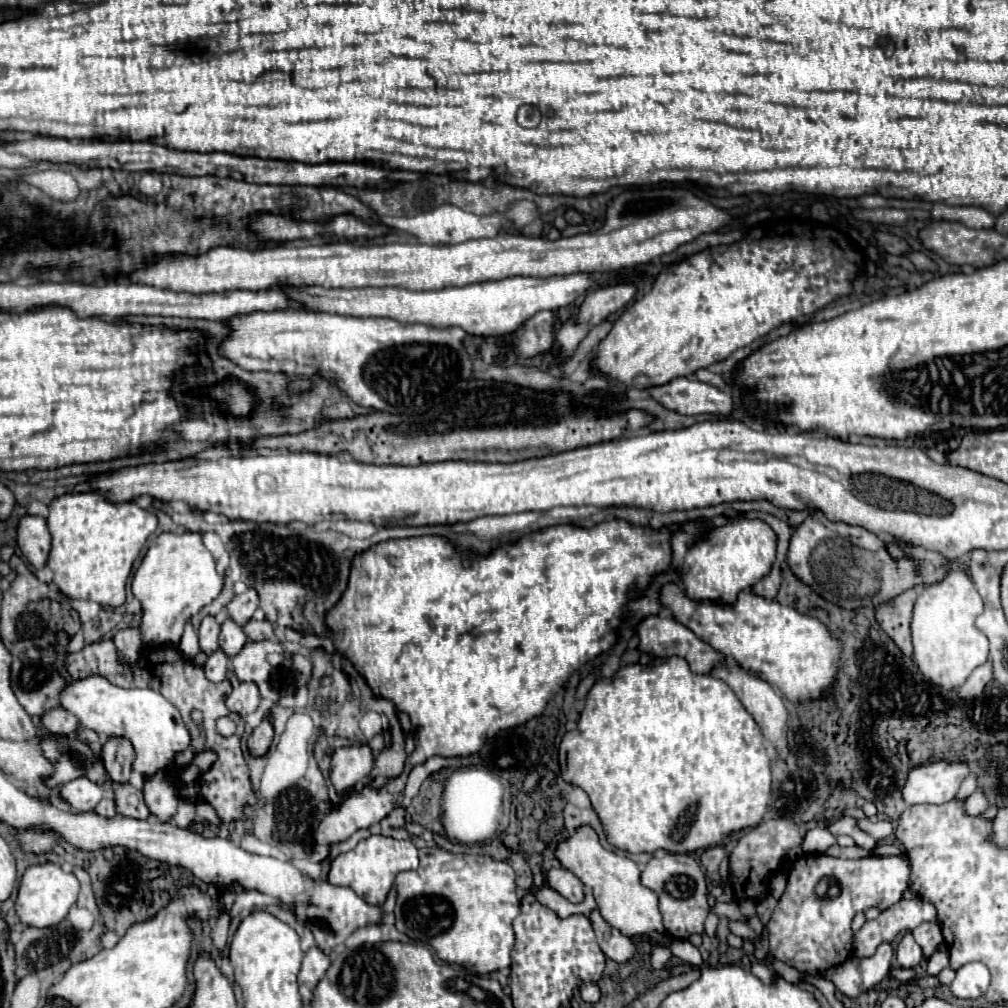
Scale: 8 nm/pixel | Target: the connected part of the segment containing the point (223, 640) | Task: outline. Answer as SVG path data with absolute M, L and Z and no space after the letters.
M226 619L226 623L222 625L222 631L220 631L220 649L228 655L228 657L234 657L242 651L242 647L248 643L248 637L244 635L242 627L236 625L234 621Z

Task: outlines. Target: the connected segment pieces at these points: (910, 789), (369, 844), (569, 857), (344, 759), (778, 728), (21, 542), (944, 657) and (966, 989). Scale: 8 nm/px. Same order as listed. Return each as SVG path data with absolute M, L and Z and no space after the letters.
M928 763L924 767L910 769L906 789L902 789L904 801L908 805L934 803L942 805L954 799L960 783L968 775L968 765L964 763Z
M370 835L368 839L362 839L352 851L340 853L332 861L328 881L332 885L352 887L360 897L366 897L366 901L370 901L372 905L382 905L396 875L416 867L418 867L418 849L412 841L398 841L384 835Z
M588 825L578 827L574 835L558 843L554 855L564 869L572 871L588 889L592 889L602 917L614 929L622 931L628 937L648 933L656 937L660 945L670 943L670 937L666 937L666 929L662 925L662 915L658 911L658 897L654 891L642 887L638 865L626 855L618 855L614 851L604 849L592 827Z
M340 747L332 755L330 763L330 785L338 795L352 789L362 777L372 769L374 757L370 749L364 747Z
M722 659L712 671L710 671L710 677L716 677L716 679L722 679L724 683L728 683L734 693L738 695L738 699L742 701L744 709L754 717L754 721L760 725L764 737L768 741L774 743L776 751L780 757L786 757L786 705L782 701L782 697L772 689L770 683L766 683L764 679L760 679L758 675L752 675L748 671L744 671L738 663L730 661L730 659Z
M24 515L18 521L18 547L22 555L36 567L40 569L50 553L50 533L46 527L46 519L38 515Z
M952 567L948 575L930 587L924 587L914 601L912 613L912 645L918 669L926 677L934 677L944 689L960 687L968 675L988 659L988 637L976 627L976 617L984 611L970 575L962 567Z
M966 963L956 971L950 989L960 999L978 999L988 991L990 971L982 963Z

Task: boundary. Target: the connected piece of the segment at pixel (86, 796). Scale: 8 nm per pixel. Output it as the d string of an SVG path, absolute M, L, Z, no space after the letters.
M78 777L60 787L60 797L76 811L92 811L104 797L104 787L88 777Z

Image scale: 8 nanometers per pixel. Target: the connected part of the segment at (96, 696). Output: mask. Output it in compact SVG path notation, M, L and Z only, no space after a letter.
M88 677L66 687L66 693L62 693L62 707L96 733L128 739L136 751L134 769L142 775L164 771L176 761L174 757L184 753L192 743L180 711L156 689L122 689L108 683L104 677Z

